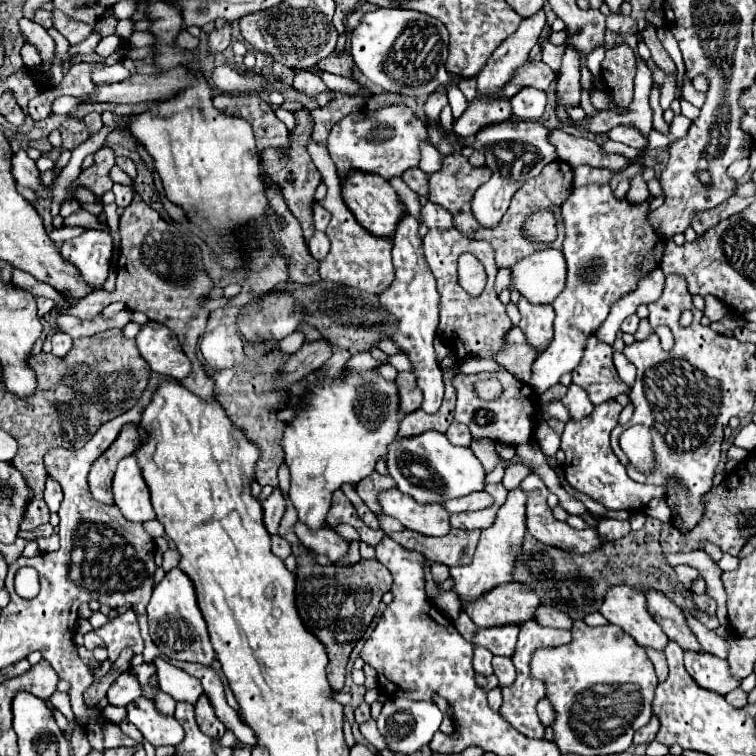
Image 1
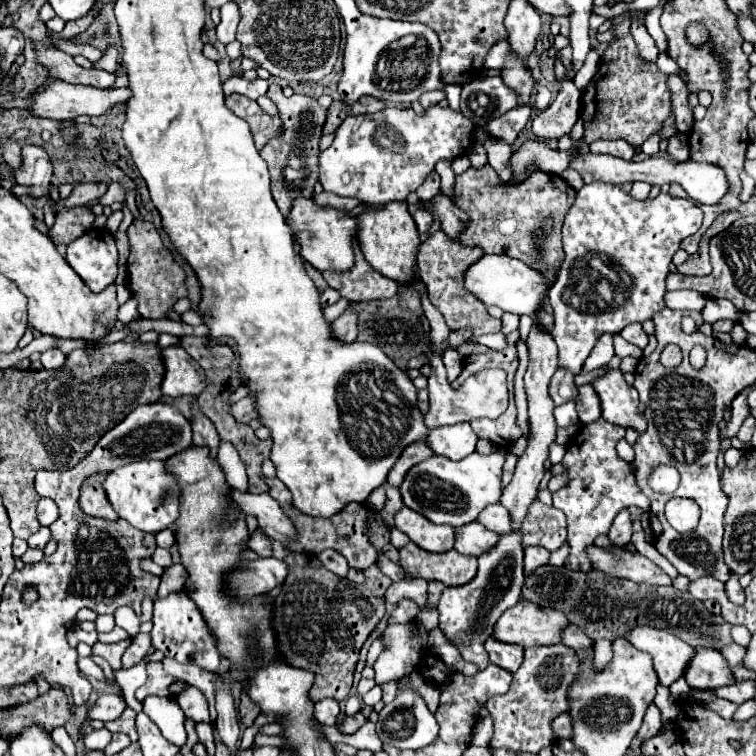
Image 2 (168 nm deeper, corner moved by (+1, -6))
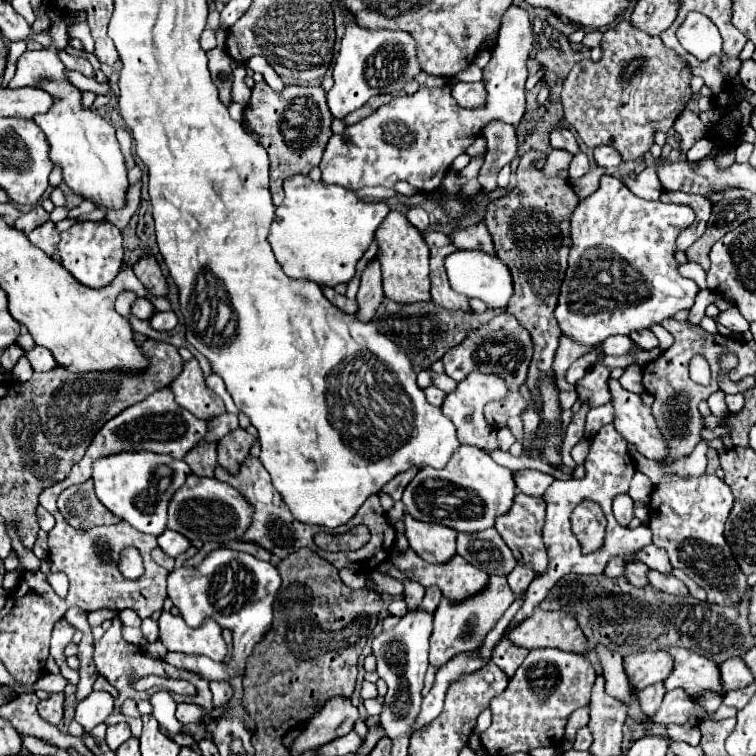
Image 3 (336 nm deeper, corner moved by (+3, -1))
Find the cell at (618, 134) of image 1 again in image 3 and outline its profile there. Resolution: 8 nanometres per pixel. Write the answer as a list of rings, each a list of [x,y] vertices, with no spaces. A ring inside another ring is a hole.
[[[597,146],[595,162],[605,168],[617,168],[623,162],[623,158],[621,158],[621,154],[617,154],[617,150],[613,150],[613,146]]]

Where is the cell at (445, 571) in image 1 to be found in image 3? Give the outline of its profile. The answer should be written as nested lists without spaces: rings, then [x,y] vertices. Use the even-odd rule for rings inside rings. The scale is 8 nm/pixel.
[[[431,586],[431,588],[425,590],[425,596],[421,600],[421,608],[425,608],[429,614],[433,614],[437,604],[439,604],[439,600],[441,600],[441,590],[437,586]]]

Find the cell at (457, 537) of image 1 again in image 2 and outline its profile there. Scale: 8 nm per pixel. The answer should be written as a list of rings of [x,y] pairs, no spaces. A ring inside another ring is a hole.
[[[415,543],[399,549],[399,565],[413,579],[441,581],[447,587],[465,585],[477,575],[477,559],[467,559],[455,549],[443,555],[433,555],[419,549]]]

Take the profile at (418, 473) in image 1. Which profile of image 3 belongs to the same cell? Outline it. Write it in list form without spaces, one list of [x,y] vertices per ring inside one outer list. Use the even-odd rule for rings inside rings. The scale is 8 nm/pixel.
[[[461,446],[445,468],[437,470],[427,466],[425,470],[419,470],[403,490],[403,504],[407,512],[421,522],[437,522],[457,532],[471,534],[493,526],[493,520],[511,508],[515,494],[517,486],[509,468],[497,464],[485,450]],[[437,484],[447,484],[449,490],[445,486],[431,488]]]

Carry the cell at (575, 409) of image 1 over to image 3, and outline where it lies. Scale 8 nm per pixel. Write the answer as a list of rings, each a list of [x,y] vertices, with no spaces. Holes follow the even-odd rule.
[[[595,364],[585,374],[585,378],[575,384],[579,400],[583,404],[589,404],[589,408],[609,404],[611,394],[609,394],[609,388],[607,388],[607,380],[609,380],[609,370],[605,366],[601,366],[601,364]]]

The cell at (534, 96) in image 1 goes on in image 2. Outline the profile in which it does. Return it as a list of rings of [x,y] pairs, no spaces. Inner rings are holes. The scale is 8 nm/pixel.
[[[513,107],[511,111],[507,111],[505,115],[489,121],[487,125],[483,125],[483,131],[491,137],[491,139],[501,139],[509,145],[513,145],[521,133],[521,129],[525,127],[527,119],[531,115],[531,107]]]

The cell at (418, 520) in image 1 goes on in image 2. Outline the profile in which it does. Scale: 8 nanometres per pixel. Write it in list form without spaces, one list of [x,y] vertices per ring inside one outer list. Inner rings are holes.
[[[403,507],[395,515],[395,527],[409,535],[409,539],[419,545],[421,549],[429,553],[445,553],[453,549],[455,543],[455,531],[447,525],[435,525],[423,515],[411,511],[409,507]]]

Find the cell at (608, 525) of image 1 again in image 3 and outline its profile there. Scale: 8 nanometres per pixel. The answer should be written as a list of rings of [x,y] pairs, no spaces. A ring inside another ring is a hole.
[[[621,494],[613,500],[613,514],[621,526],[629,526],[633,520],[633,500],[629,494]]]

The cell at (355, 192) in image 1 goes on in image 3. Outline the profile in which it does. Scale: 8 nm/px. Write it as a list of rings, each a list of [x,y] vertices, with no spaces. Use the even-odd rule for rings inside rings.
[[[391,210],[391,212],[385,216],[385,220],[381,222],[381,226],[377,228],[375,240],[377,240],[377,244],[379,244],[375,258],[377,258],[379,264],[381,264],[385,296],[391,298],[391,300],[395,300],[395,302],[405,302],[405,304],[421,302],[421,300],[431,300],[431,296],[429,296],[429,246],[425,244],[423,234],[405,218],[405,214],[401,214],[401,212],[397,212],[397,210]]]

